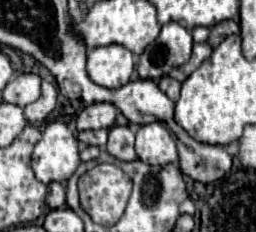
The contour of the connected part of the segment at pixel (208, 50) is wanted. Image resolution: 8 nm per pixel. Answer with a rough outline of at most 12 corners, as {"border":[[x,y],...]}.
{"border":[[208,42],[194,44],[192,58],[180,70],[190,76],[212,56]]}

